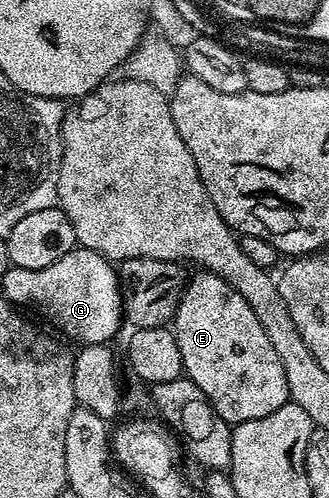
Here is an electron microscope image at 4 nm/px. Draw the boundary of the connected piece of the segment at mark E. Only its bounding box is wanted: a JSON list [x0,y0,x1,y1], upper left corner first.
[171,270,290,426]

